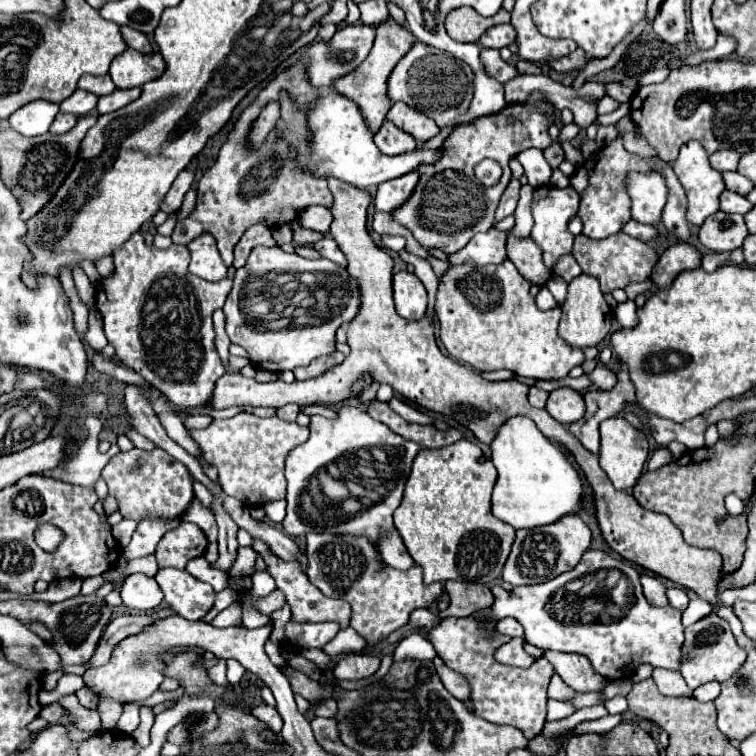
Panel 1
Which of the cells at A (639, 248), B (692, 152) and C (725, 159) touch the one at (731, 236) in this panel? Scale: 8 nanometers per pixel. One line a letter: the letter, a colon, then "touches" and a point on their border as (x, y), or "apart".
A: apart
B: touches (708, 216)
C: apart

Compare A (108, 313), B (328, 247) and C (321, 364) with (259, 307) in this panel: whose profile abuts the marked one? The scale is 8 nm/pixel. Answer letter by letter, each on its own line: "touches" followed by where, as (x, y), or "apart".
A: touches (228, 294)
B: touches (333, 262)
C: touches (313, 359)

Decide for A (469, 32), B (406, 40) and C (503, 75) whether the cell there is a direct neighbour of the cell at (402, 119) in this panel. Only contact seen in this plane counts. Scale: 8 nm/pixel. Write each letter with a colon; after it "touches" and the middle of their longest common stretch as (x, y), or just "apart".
A: apart
B: touches (387, 111)
C: apart

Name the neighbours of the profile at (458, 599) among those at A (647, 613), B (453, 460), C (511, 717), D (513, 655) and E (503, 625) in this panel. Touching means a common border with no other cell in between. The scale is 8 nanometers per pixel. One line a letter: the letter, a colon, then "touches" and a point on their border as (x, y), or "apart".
A: touches (492, 598)
B: touches (466, 582)
C: touches (456, 616)
D: apart
E: apart

